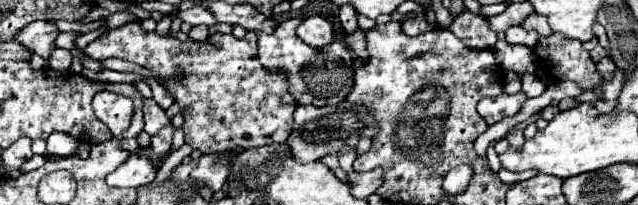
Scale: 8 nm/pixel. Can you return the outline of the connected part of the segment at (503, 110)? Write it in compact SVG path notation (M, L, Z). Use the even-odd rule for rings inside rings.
M518 92L514 96L500 94L496 98L484 98L478 104L478 112L492 126L492 124L500 122L506 116L514 116L522 108L524 100L526 100L526 94L524 92Z

